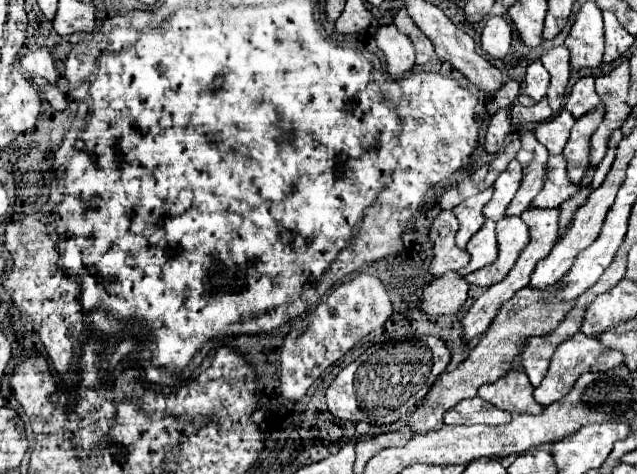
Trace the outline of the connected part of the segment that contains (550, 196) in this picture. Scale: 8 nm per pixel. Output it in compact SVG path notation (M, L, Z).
M550 155L546 163L546 177L544 177L544 187L534 197L530 207L538 209L558 209L564 201L572 199L578 193L578 185L570 183L566 177L566 161L564 155Z

